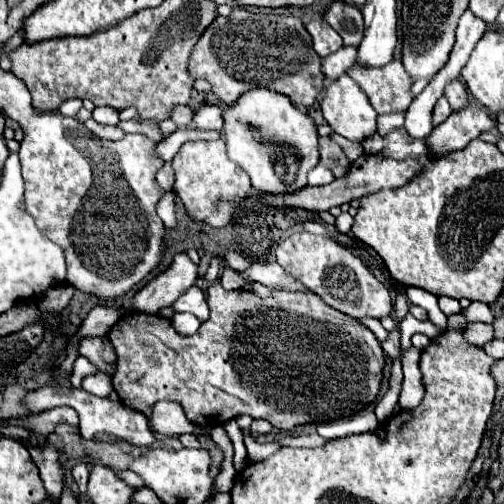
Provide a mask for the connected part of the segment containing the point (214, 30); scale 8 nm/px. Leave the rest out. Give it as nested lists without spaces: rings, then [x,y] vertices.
[[[235,8],[229,16],[217,16],[207,26],[189,58],[189,72],[195,80],[207,80],[211,84],[211,92],[225,104],[233,104],[237,96],[241,96],[241,92],[247,92],[249,88],[263,86],[285,92],[285,96],[289,96],[293,104],[297,104],[297,108],[309,108],[319,98],[325,80],[325,76],[321,74],[321,58],[317,56],[317,52],[313,52],[309,32],[297,16],[261,14],[249,12],[245,8]]]

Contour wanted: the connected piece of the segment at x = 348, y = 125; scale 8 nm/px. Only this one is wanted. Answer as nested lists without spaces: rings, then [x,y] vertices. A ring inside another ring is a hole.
[[[347,74],[325,86],[321,112],[333,132],[353,142],[363,142],[377,130],[377,112],[365,92]]]

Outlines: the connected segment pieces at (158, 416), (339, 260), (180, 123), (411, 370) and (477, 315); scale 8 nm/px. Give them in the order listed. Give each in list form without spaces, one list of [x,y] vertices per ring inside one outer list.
[[[161,400],[153,406],[149,416],[149,426],[155,432],[165,436],[181,436],[185,432],[191,432],[197,436],[211,436],[211,430],[207,426],[199,426],[187,420],[183,408],[171,400]]]
[[[295,232],[283,244],[277,246],[275,254],[277,262],[291,276],[301,280],[311,292],[321,296],[325,304],[329,304],[335,310],[341,310],[343,314],[349,314],[353,318],[381,318],[393,310],[389,290],[373,276],[373,272],[357,256],[353,256],[345,246],[331,238],[315,236],[309,232]]]
[[[175,106],[175,110],[169,112],[169,118],[177,124],[177,128],[185,128],[191,114],[193,114],[193,108],[189,108],[189,106]]]
[[[413,346],[403,356],[403,386],[399,394],[401,408],[415,408],[421,402],[421,372],[417,370],[419,356],[421,352]]]
[[[473,301],[470,305],[463,310],[468,323],[483,322],[486,324],[492,324],[494,321],[494,315],[492,314],[489,305]]]

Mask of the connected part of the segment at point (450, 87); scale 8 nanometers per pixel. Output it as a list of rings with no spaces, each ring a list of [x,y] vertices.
[[[459,78],[451,80],[445,86],[445,98],[449,100],[449,104],[451,104],[453,110],[461,110],[461,106],[467,106],[469,94],[467,94],[467,88],[463,86],[463,82]]]

